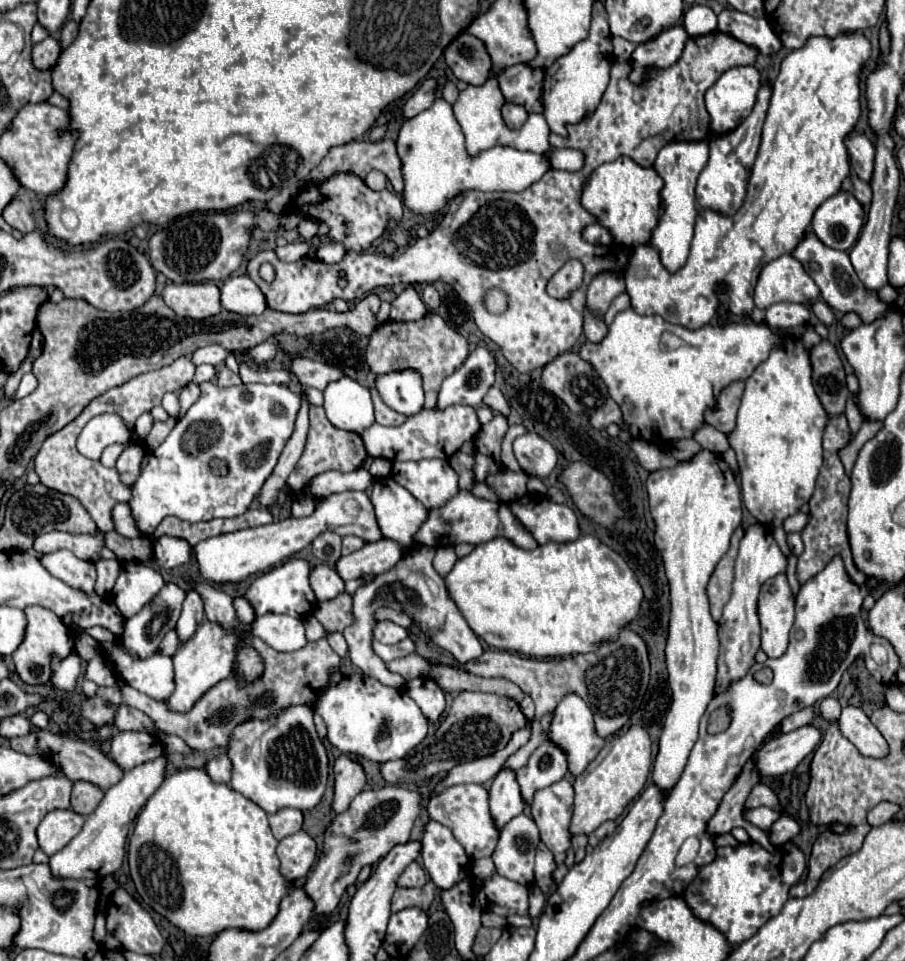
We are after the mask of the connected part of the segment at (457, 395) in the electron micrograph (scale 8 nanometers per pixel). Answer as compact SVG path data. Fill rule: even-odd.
M477 347L467 361L449 375L439 391L437 407L439 411L451 405L471 405L479 407L487 389L495 381L495 359L485 347Z

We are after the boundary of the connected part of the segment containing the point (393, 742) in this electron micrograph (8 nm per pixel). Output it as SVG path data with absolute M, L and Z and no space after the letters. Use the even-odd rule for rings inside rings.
M363 673L343 677L337 685L325 689L315 701L315 713L319 713L327 725L327 739L341 753L357 755L373 763L385 763L405 757L427 735L427 719L409 697L405 689L393 689Z

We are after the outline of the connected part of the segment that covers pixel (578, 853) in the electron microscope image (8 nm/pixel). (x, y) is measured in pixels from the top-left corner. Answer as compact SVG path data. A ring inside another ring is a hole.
M577 835L571 839L571 847L575 851L575 863L581 863L585 857L585 847L587 847L587 835Z

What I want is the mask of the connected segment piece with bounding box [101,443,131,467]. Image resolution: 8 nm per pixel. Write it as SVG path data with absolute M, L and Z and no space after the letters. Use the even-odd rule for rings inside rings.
M115 443L115 445L109 445L109 447L103 451L103 455L101 455L101 463L103 463L105 467L115 467L119 455L127 449L125 445L129 447L131 443Z

